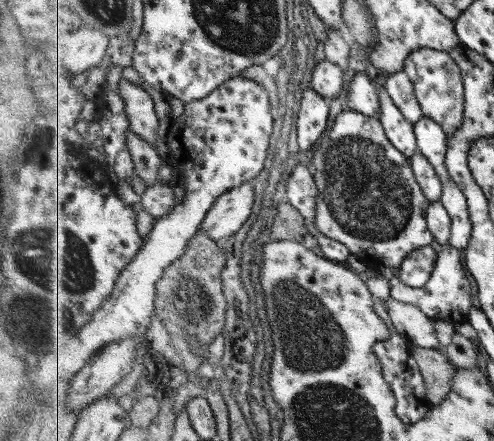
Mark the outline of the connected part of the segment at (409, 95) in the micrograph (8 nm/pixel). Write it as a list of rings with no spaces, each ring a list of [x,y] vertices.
[[[405,72],[384,77],[382,85],[389,91],[394,103],[411,122],[419,122],[424,117],[423,109],[416,97],[413,81]]]

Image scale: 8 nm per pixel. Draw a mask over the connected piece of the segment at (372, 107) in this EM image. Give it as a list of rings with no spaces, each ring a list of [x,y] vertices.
[[[369,70],[356,72],[348,86],[346,96],[347,108],[366,114],[380,115],[380,96],[378,93],[378,79]]]

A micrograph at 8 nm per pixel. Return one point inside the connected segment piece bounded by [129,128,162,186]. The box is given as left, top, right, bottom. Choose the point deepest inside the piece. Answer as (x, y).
(147, 160)

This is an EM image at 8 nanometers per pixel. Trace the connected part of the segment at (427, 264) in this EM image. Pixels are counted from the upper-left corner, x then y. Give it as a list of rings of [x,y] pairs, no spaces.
[[[420,246],[417,250],[413,250],[399,266],[399,272],[397,272],[399,280],[414,288],[425,285],[436,264],[435,251],[431,246]]]

